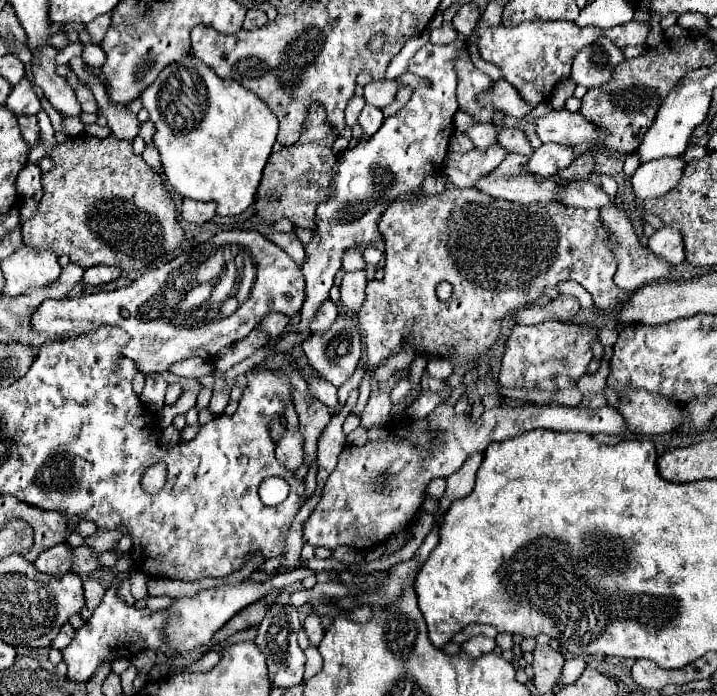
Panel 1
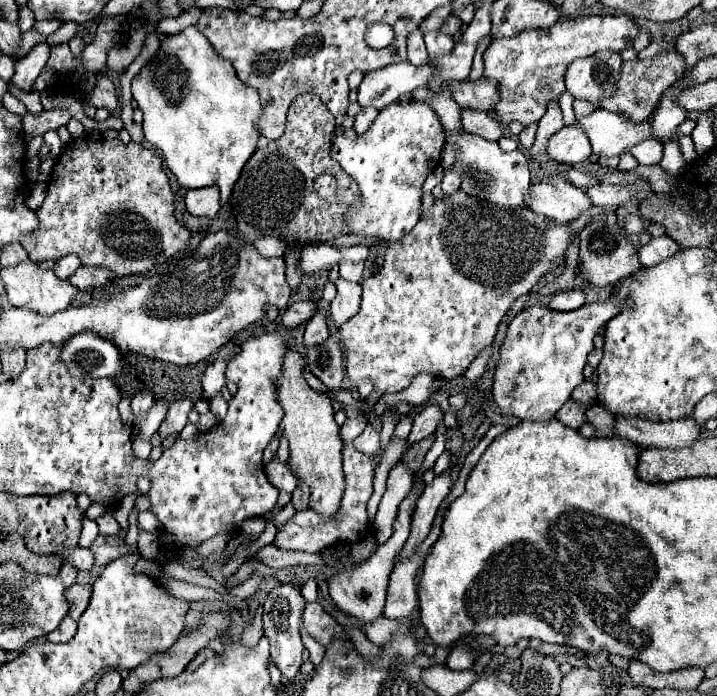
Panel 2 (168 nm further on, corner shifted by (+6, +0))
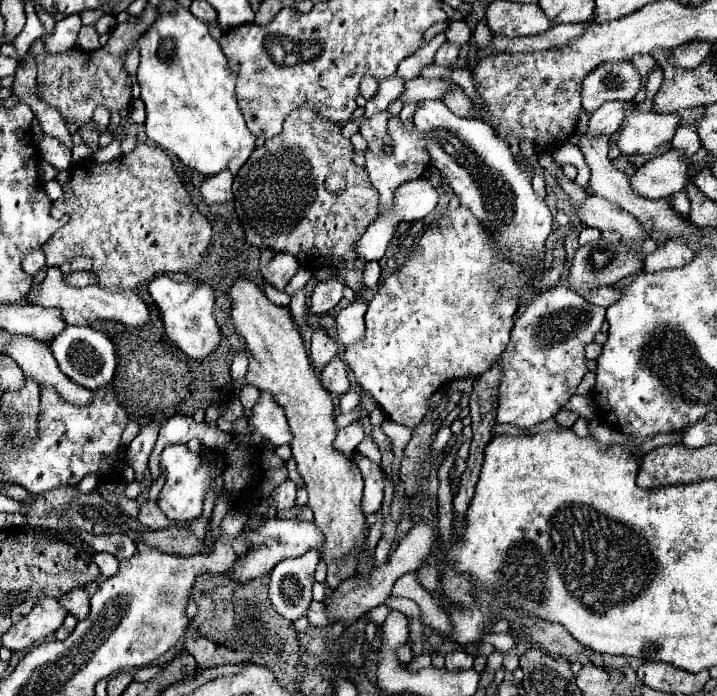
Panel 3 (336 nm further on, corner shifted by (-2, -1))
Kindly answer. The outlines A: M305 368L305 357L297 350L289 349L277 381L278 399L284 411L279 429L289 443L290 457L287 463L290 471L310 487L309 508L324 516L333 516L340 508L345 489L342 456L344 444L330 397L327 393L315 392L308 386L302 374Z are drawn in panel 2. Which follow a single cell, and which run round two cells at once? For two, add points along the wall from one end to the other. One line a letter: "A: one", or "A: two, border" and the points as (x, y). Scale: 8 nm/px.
A: one

